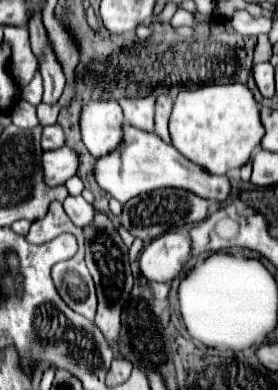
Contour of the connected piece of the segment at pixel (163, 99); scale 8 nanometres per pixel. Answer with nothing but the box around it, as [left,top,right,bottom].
[155,94,173,142]

